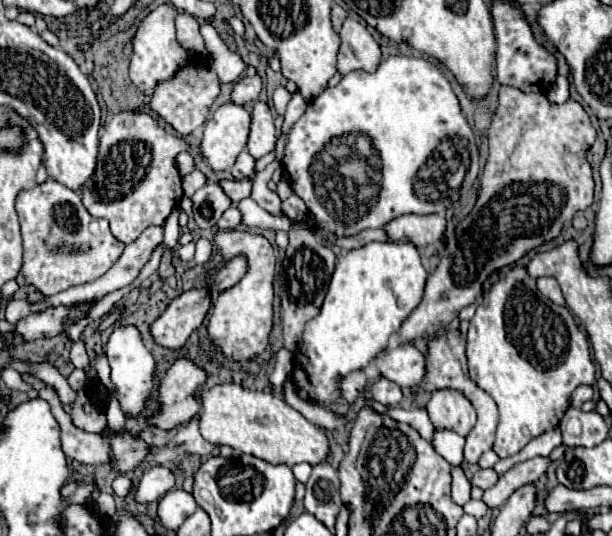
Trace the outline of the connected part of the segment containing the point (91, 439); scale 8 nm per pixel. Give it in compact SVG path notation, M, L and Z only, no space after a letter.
M43 387L39 397L51 405L55 419L61 425L61 449L65 457L85 465L107 465L111 459L111 445L105 435L87 433L71 423L71 417L61 409L57 393L51 387Z

